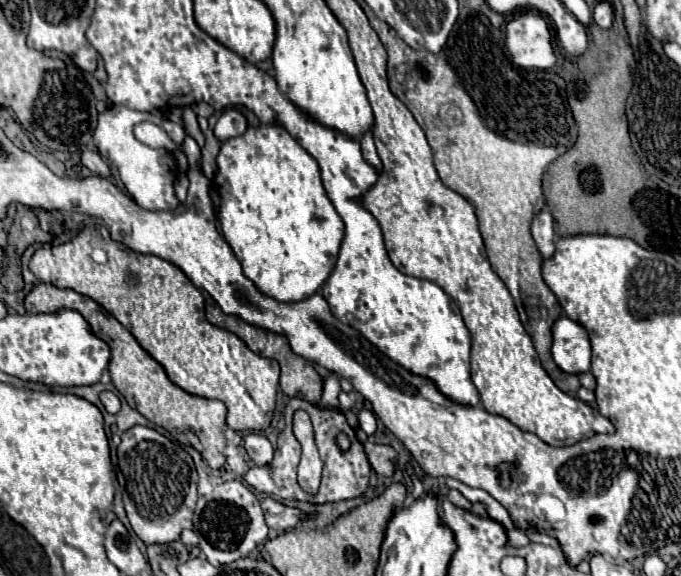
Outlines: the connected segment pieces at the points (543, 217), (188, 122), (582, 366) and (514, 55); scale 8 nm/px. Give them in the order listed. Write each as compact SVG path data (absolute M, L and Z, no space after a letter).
M547 209L541 211L533 219L531 231L533 231L533 239L535 239L537 249L543 255L543 259L551 259L553 253L555 253L555 239L557 237L555 237L555 231L553 231L553 217Z
M191 107L183 109L183 127L185 127L185 131L191 137L195 137L196 142L201 148L205 145L205 136L201 133L199 125L197 125L197 115L191 111Z
M559 317L553 327L551 357L565 373L579 375L591 369L591 341L587 329L569 317Z
M525 11L505 23L505 47L512 63L521 69L551 69L557 55L545 21L535 21L535 11Z

